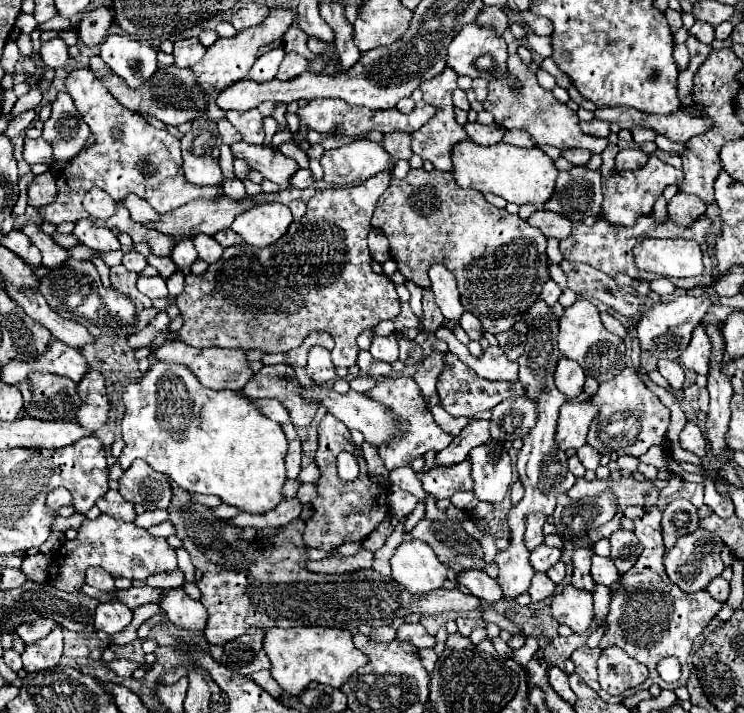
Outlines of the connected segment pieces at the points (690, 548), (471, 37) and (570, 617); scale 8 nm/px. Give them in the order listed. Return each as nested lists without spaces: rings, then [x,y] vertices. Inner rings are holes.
[[[699,527],[697,531],[677,539],[675,547],[665,553],[663,565],[665,565],[669,579],[675,585],[679,585],[687,593],[695,593],[695,591],[705,589],[709,585],[709,581],[719,577],[721,571],[725,569],[723,561],[721,561],[721,549],[723,549],[723,541],[717,539],[717,535],[709,535],[709,531]]]
[[[465,25],[457,37],[451,41],[451,45],[447,47],[447,65],[453,67],[453,71],[457,75],[467,75],[471,79],[475,77],[481,77],[481,79],[505,79],[507,85],[513,89],[513,91],[519,91],[521,89],[521,83],[519,79],[509,79],[509,71],[505,67],[505,61],[507,61],[509,53],[507,53],[507,43],[501,35],[497,35],[497,31],[493,29],[493,25]],[[483,55],[489,55],[493,59],[493,69],[477,69],[477,59],[483,57]]]
[[[567,585],[553,597],[551,615],[559,625],[571,627],[573,633],[583,633],[593,621],[593,595]]]

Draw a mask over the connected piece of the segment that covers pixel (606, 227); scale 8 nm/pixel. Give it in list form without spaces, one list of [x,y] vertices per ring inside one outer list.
[[[647,215],[647,217],[641,217],[637,219],[637,223],[633,227],[617,227],[617,225],[611,225],[603,219],[597,219],[595,225],[587,227],[587,225],[577,225],[573,227],[571,235],[567,239],[563,239],[559,243],[559,249],[563,253],[563,257],[567,261],[581,261],[581,263],[589,263],[591,267],[615,277],[617,273],[625,273],[633,279],[643,279],[643,281],[653,281],[657,279],[657,275],[643,275],[641,269],[637,269],[635,261],[633,261],[633,247],[643,241],[643,239],[649,239],[649,237],[657,237],[657,239],[695,239],[703,253],[707,253],[707,233],[711,229],[711,219],[707,217],[701,217],[693,227],[679,227],[677,223],[673,223],[671,219],[667,219],[665,223],[657,221],[655,217]]]

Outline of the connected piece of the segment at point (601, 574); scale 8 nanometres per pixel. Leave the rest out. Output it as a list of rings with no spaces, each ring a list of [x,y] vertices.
[[[593,555],[593,565],[591,565],[591,575],[595,579],[595,583],[601,583],[605,587],[615,587],[615,583],[619,581],[619,571],[613,565],[613,561],[609,557],[599,557]]]

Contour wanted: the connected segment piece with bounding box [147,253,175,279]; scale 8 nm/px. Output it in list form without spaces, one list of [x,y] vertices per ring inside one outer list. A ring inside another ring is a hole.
[[[149,255],[147,257],[147,263],[149,265],[153,265],[157,271],[159,271],[159,275],[163,277],[163,279],[169,279],[175,271],[173,271],[173,267],[175,267],[175,263],[171,261],[171,257],[157,257],[157,255]]]

